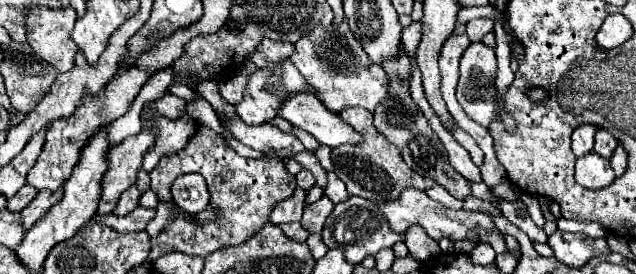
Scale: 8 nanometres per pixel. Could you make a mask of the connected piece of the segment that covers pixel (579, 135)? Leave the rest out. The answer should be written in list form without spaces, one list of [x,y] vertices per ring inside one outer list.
[[[580,125],[572,133],[572,151],[574,151],[576,157],[582,157],[588,151],[592,151],[592,147],[594,147],[594,133],[596,133],[594,125]]]

